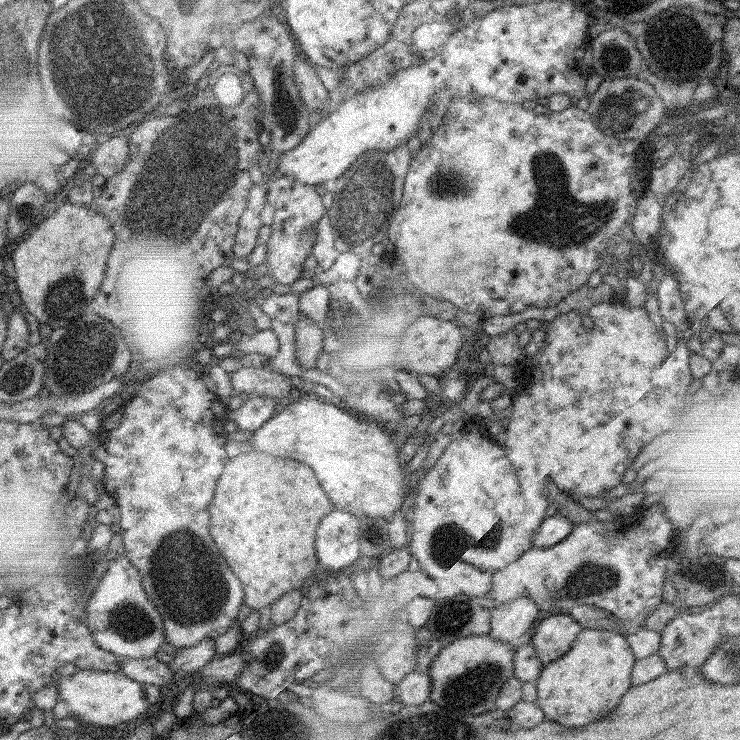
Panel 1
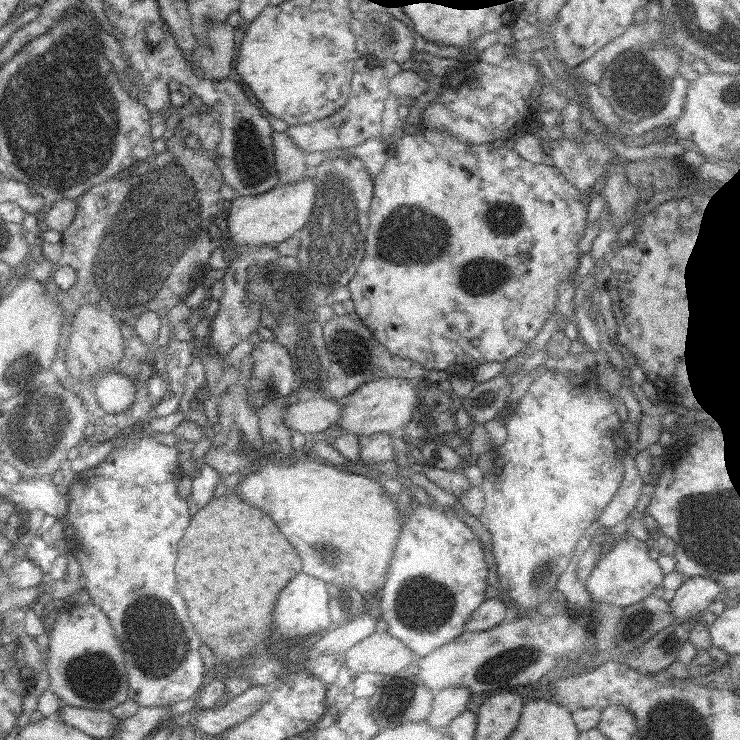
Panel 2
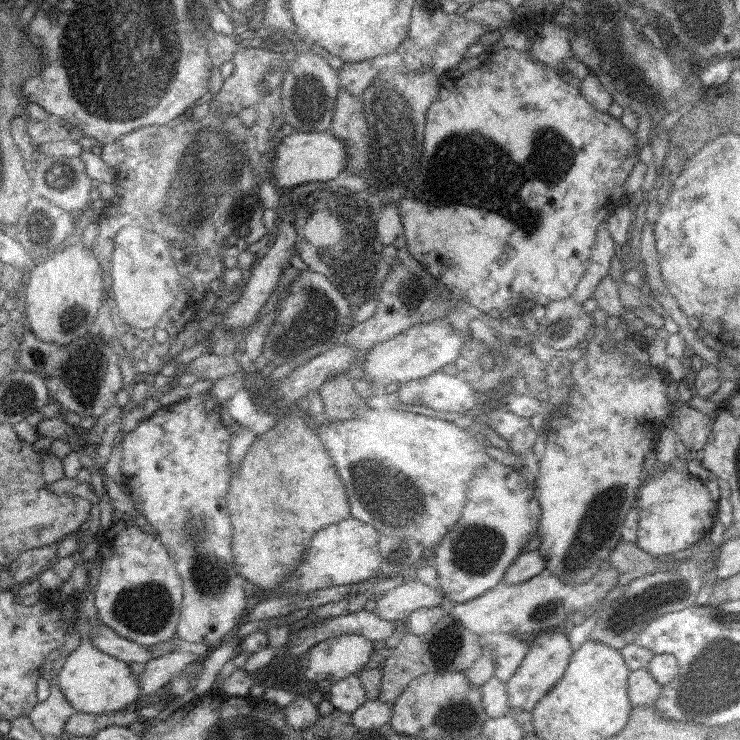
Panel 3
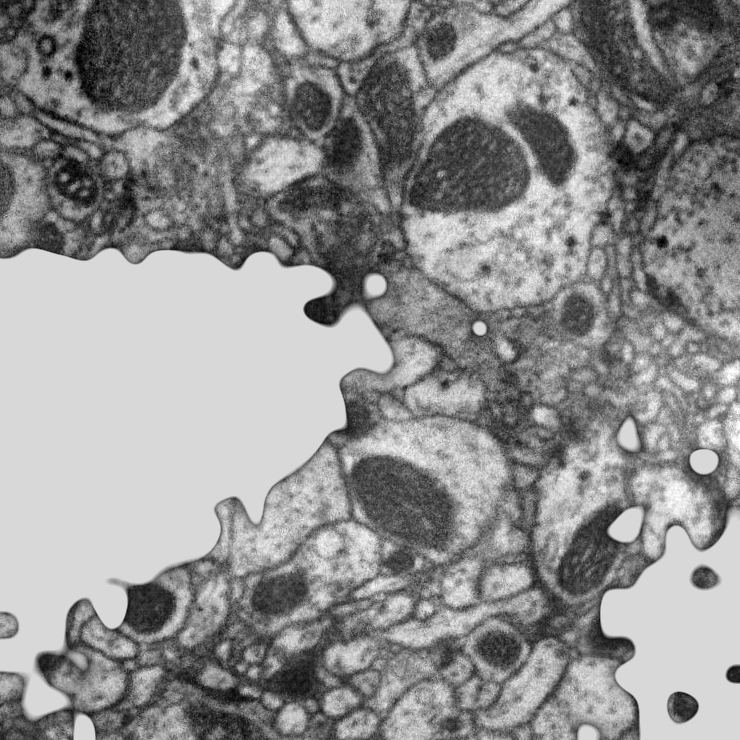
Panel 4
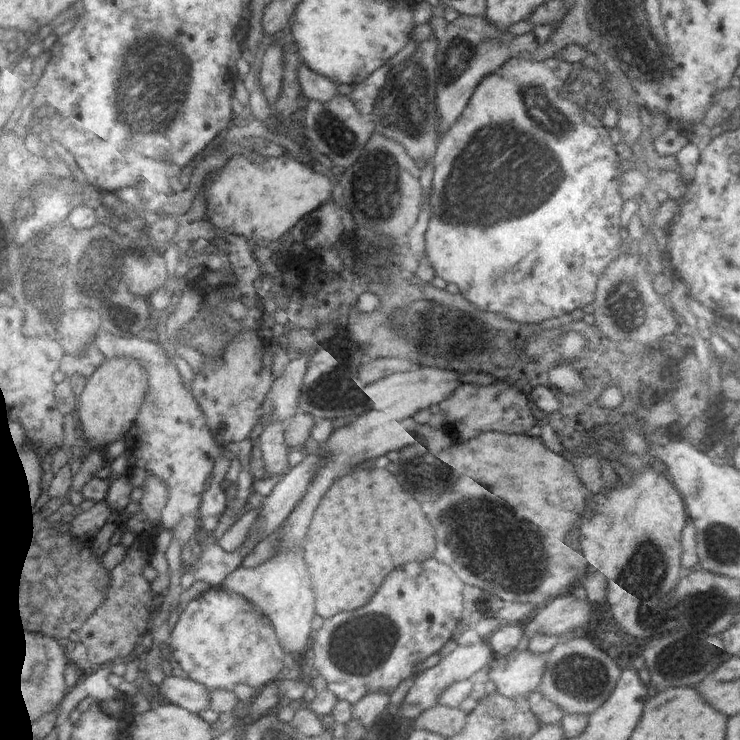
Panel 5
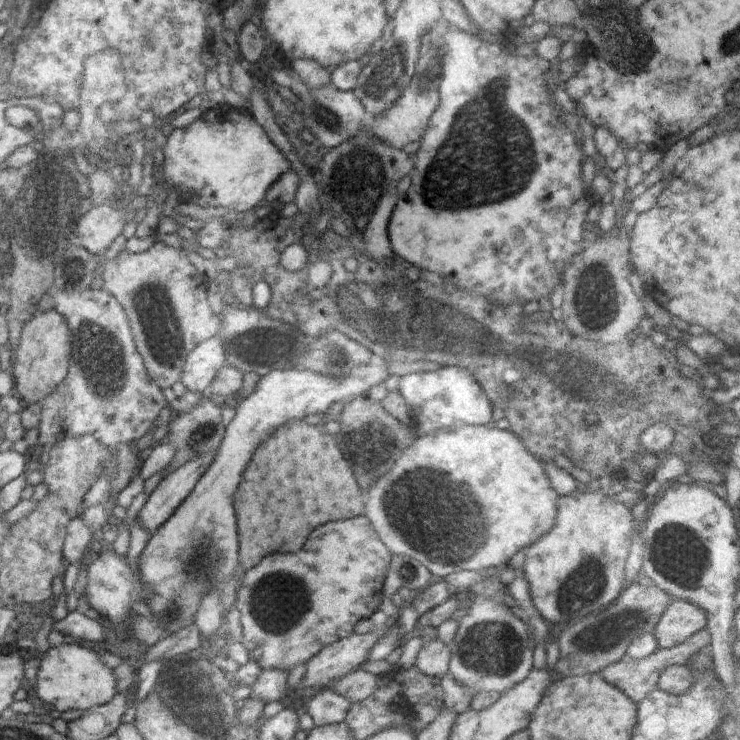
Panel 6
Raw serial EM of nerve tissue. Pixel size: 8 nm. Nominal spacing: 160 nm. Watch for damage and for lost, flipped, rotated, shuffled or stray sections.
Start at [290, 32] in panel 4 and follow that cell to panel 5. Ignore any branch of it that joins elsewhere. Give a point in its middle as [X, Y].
[315, 87]

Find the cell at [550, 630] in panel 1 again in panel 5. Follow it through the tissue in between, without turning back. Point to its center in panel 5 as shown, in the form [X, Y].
[607, 730]

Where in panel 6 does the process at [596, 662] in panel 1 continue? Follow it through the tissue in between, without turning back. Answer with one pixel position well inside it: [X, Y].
[583, 724]

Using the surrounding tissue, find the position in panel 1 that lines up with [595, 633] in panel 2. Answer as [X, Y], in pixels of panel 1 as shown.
[655, 562]

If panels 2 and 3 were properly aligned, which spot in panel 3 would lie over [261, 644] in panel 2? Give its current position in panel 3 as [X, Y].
[309, 580]

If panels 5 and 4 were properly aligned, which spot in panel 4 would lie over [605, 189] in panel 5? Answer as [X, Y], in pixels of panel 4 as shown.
[579, 186]

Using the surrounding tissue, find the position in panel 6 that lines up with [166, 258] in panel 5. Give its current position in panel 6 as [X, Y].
[113, 199]

